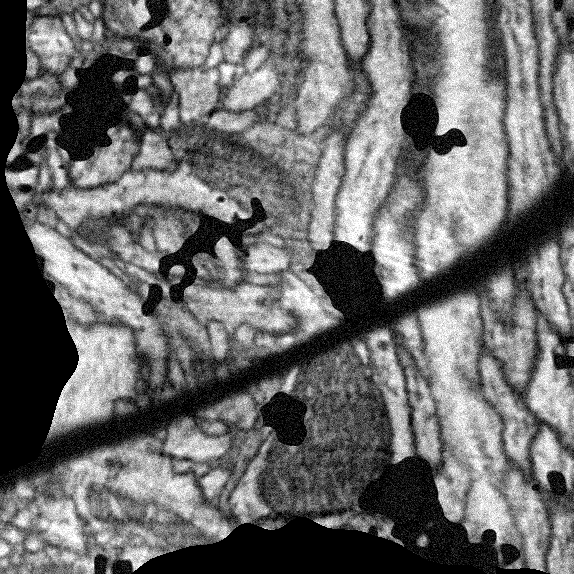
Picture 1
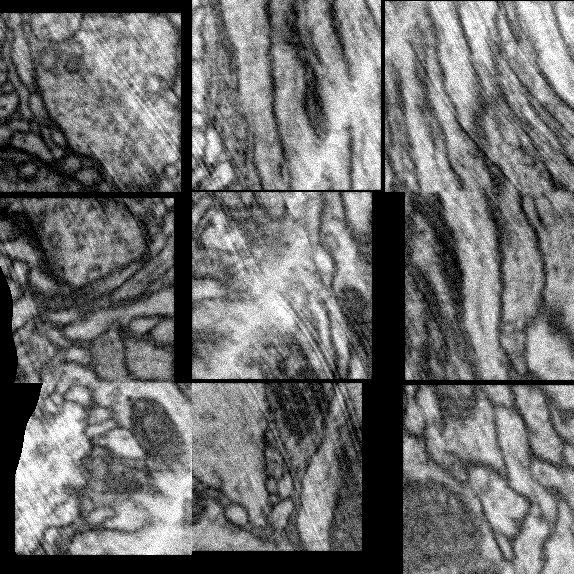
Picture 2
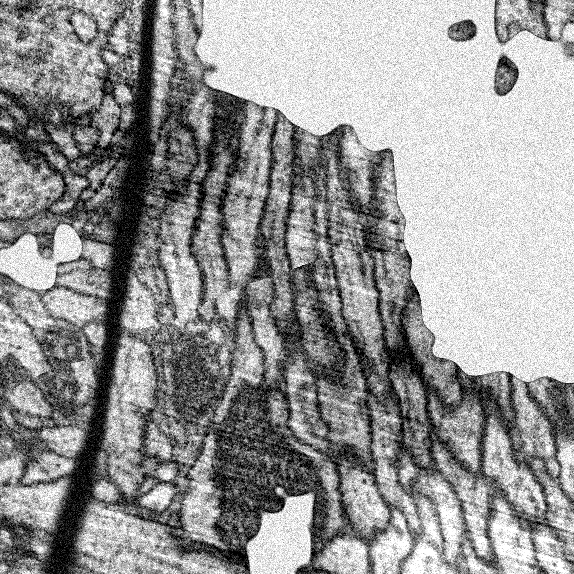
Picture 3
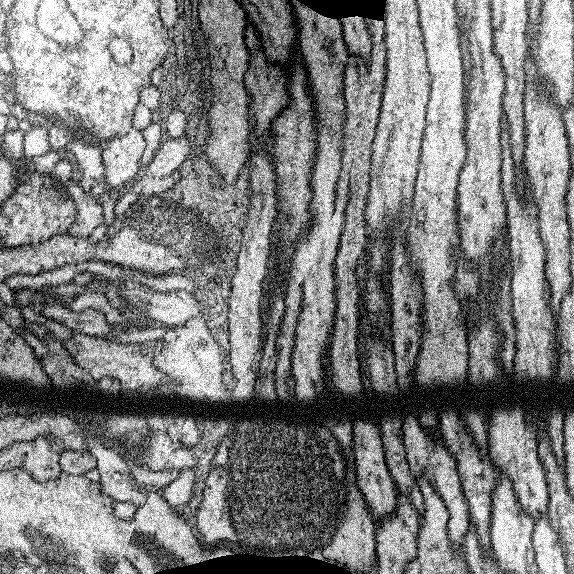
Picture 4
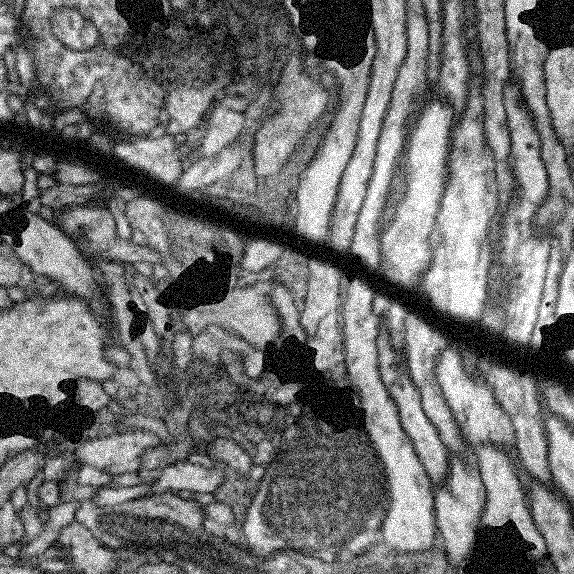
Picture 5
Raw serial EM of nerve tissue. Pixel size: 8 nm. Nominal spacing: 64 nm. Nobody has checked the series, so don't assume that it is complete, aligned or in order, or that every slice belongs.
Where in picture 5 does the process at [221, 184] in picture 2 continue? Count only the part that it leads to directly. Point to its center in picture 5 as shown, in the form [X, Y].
[226, 126]

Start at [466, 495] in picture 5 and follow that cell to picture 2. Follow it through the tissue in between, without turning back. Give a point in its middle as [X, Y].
[528, 545]

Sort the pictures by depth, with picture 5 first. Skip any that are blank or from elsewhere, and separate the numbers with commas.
5, 1, 4, 3, 2

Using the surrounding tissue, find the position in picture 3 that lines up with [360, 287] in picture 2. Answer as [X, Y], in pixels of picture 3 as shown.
[270, 294]

